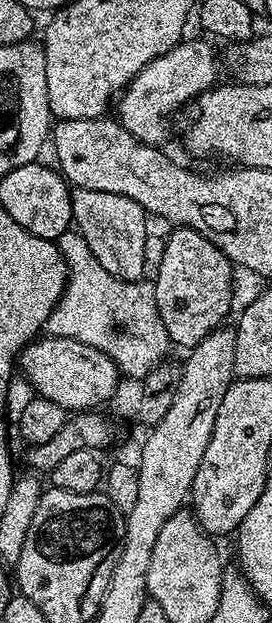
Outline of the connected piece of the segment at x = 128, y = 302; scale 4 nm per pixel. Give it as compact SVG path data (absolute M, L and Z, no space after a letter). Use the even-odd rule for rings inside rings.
M77 230L65 231L56 240L61 255L64 256L67 267L67 280L62 296L54 307L46 322L45 330L49 336L59 339L80 340L82 344L100 349L118 367L123 376L131 375L135 381L145 379L151 369L159 366L166 347L171 346L168 333L164 329L164 321L160 321L160 313L156 309L156 297L153 286L146 281L125 283L117 279L104 265L100 265L92 255L87 242Z

